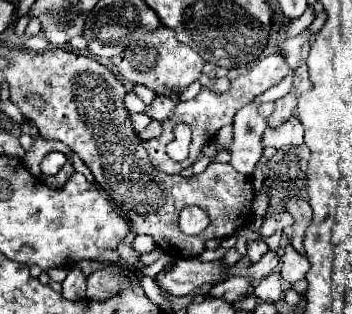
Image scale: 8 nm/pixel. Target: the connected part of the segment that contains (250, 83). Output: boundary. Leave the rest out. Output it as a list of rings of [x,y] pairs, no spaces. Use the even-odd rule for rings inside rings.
[[[268,55],[268,57],[264,57],[264,59],[258,59],[246,73],[238,75],[238,77],[232,81],[232,85],[230,85],[230,91],[226,91],[226,93],[222,93],[222,95],[216,95],[214,91],[210,91],[210,89],[204,87],[194,99],[190,99],[190,101],[180,101],[180,103],[174,107],[172,115],[164,121],[164,131],[162,131],[162,135],[160,135],[158,139],[148,139],[148,141],[144,141],[144,147],[146,147],[146,151],[150,153],[154,167],[156,167],[158,171],[164,171],[164,173],[170,173],[170,175],[180,173],[180,171],[186,169],[186,167],[192,167],[194,161],[198,161],[198,159],[202,157],[202,147],[218,133],[220,127],[232,123],[232,119],[234,119],[234,115],[236,115],[236,111],[238,111],[240,107],[244,107],[244,105],[250,103],[254,97],[258,97],[260,93],[264,93],[266,89],[270,89],[272,85],[276,85],[278,81],[282,81],[282,77],[288,75],[288,73],[292,73],[292,69],[288,67],[288,63],[284,61],[282,55]],[[178,123],[186,123],[186,125],[192,129],[190,155],[188,155],[188,159],[182,161],[182,163],[176,163],[176,161],[172,161],[172,159],[166,155],[166,145],[172,141],[172,137],[174,137],[174,127],[176,127]]]

